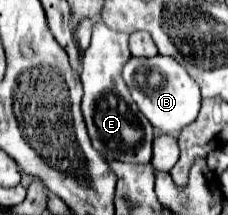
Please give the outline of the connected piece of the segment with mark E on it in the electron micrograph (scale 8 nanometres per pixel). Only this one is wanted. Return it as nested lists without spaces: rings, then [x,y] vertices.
[[[96,21],[92,31],[92,43],[84,51],[82,59],[82,113],[94,149],[106,159],[118,159],[126,163],[150,163],[154,139],[152,125],[138,111],[130,97],[130,91],[126,89],[126,83],[120,77],[120,71],[128,59],[128,35],[108,29],[102,21]]]

